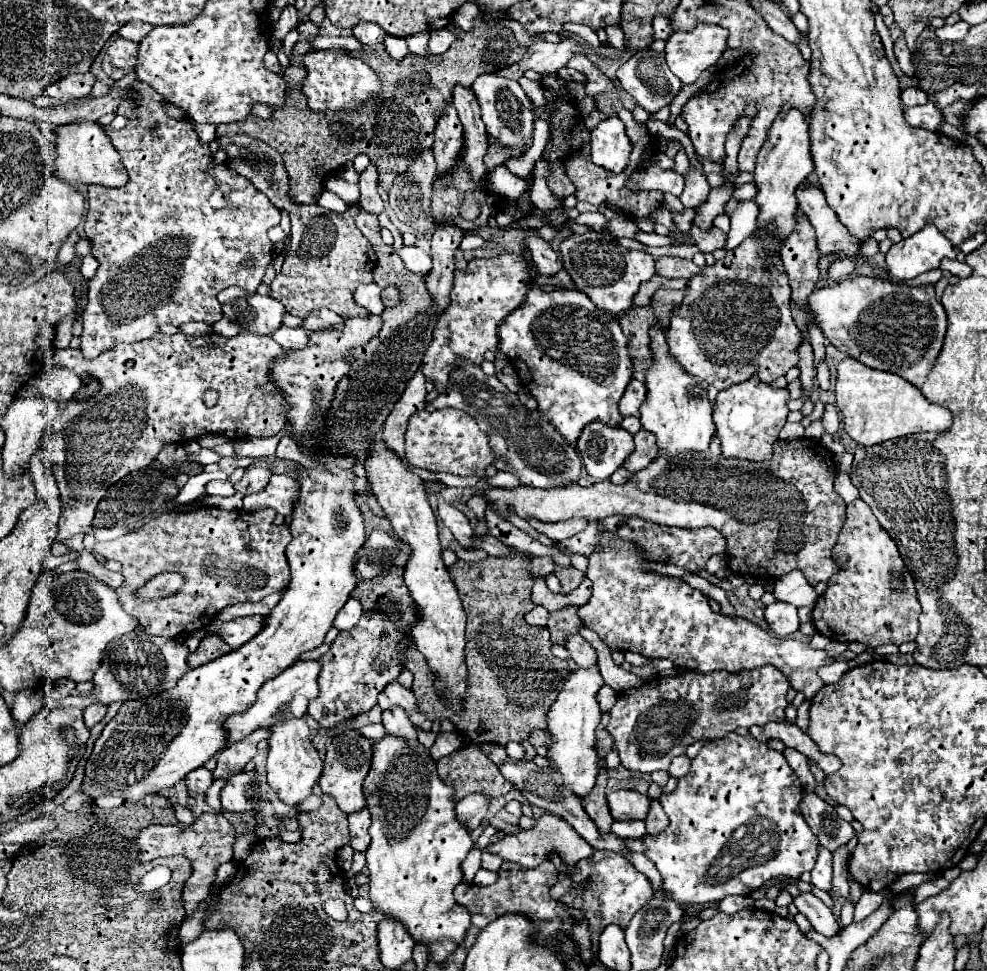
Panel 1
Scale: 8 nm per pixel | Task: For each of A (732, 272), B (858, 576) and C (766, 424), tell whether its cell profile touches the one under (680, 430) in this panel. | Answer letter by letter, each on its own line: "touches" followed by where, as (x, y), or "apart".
A: touches (679, 363)
B: apart
C: touches (713, 419)

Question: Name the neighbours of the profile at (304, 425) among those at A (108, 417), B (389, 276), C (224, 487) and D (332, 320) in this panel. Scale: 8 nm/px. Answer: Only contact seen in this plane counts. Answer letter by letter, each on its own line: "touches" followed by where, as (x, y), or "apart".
A: touches (280, 387)
B: touches (338, 382)
C: apart
D: touches (331, 329)

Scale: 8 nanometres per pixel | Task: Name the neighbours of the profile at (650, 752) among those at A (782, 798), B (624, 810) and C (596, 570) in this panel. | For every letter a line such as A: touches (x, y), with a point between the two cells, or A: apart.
A: touches (723, 737)
B: apart
C: touches (752, 669)

